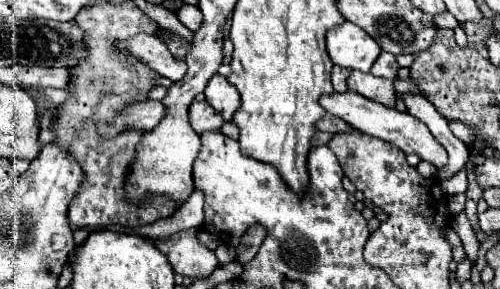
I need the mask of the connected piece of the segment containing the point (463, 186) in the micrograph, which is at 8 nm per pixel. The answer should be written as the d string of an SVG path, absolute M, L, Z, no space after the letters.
M464 166L457 174L448 180L440 180L439 184L446 196L455 196L465 193L468 187L468 178L466 166Z

